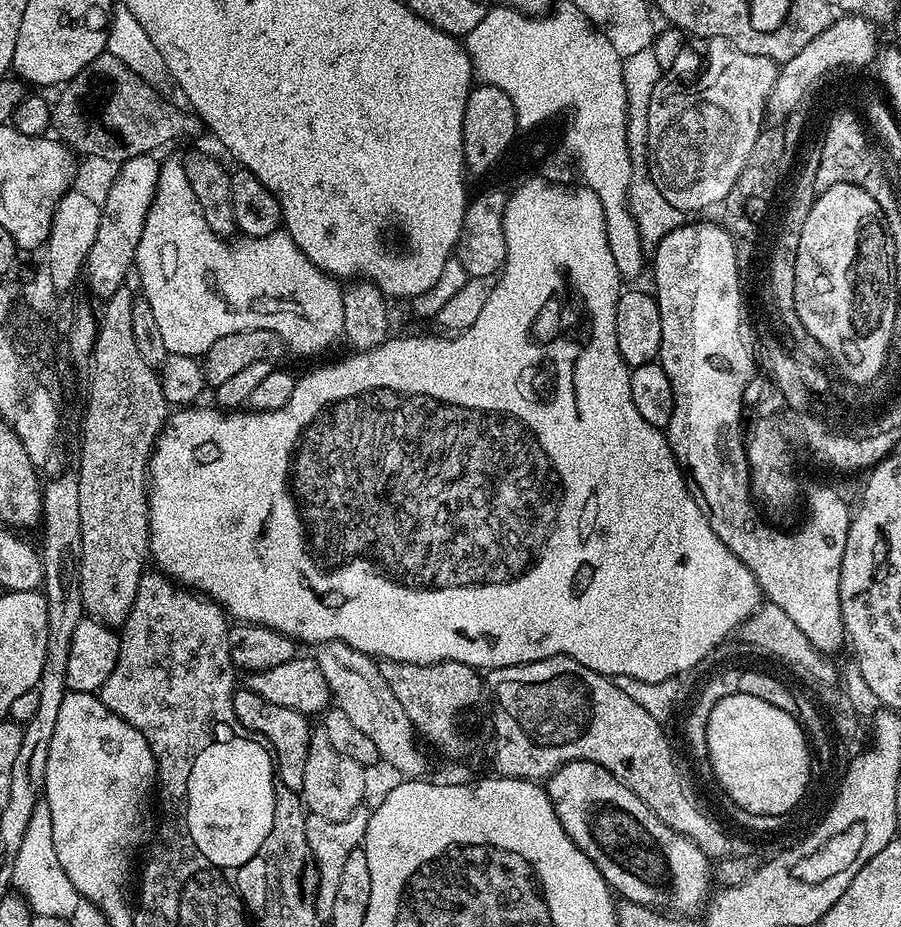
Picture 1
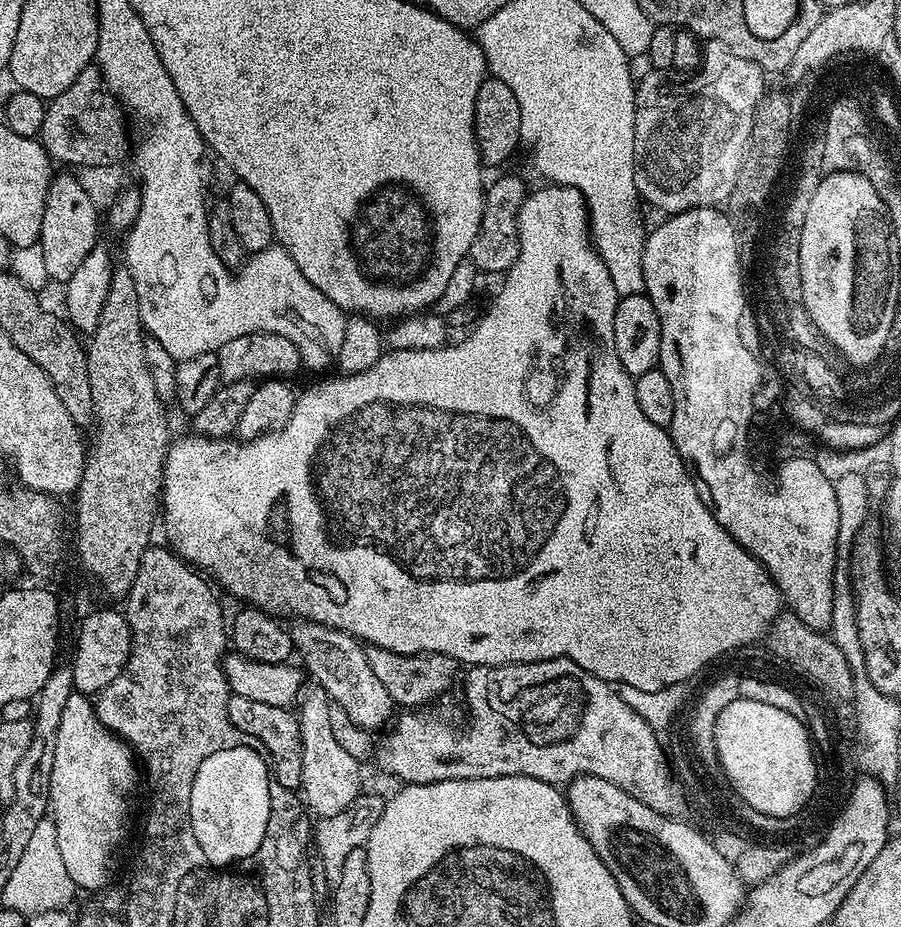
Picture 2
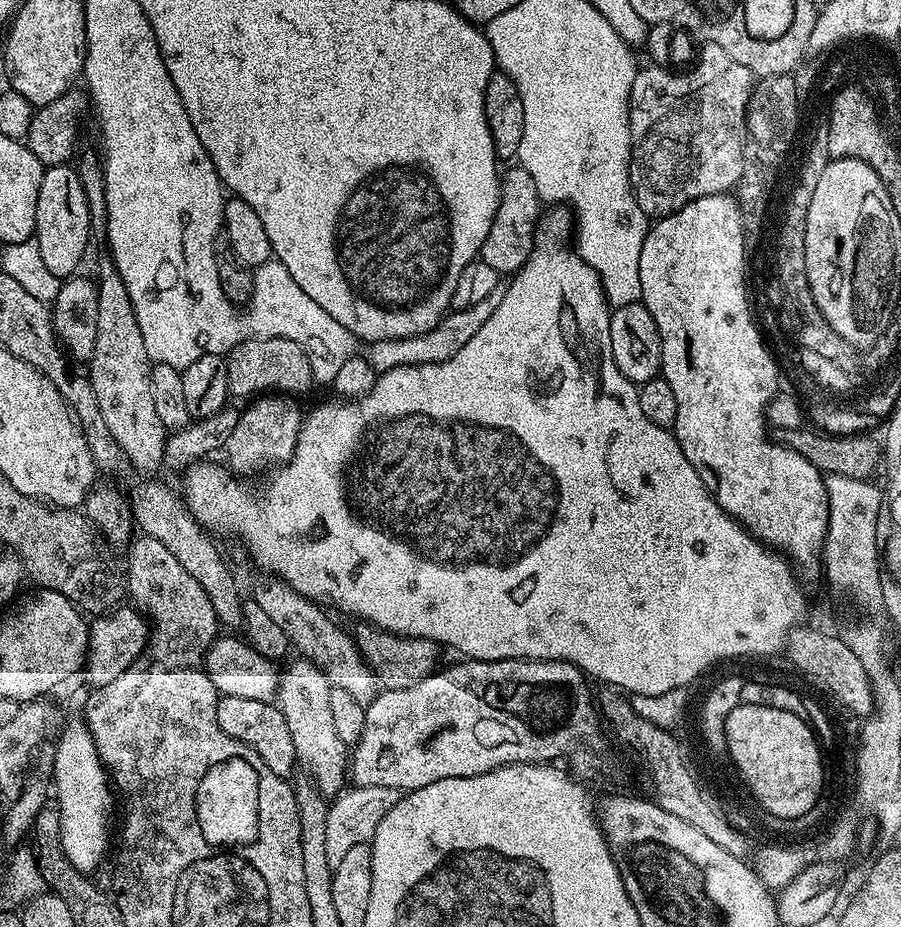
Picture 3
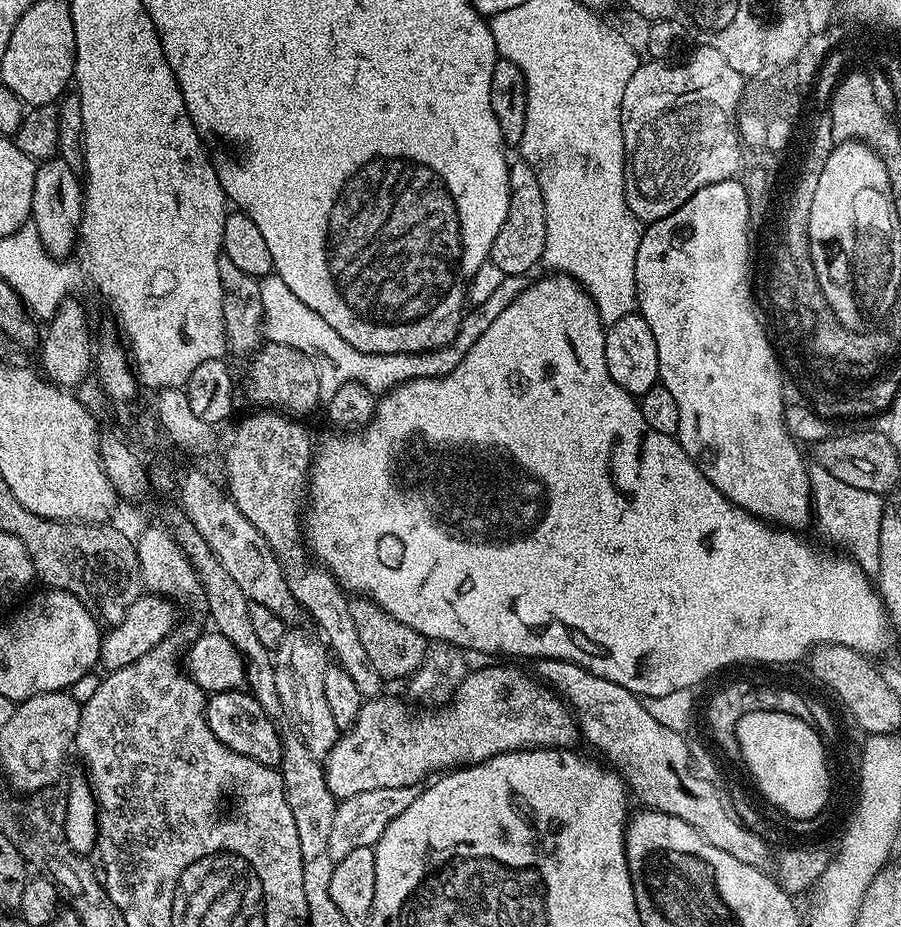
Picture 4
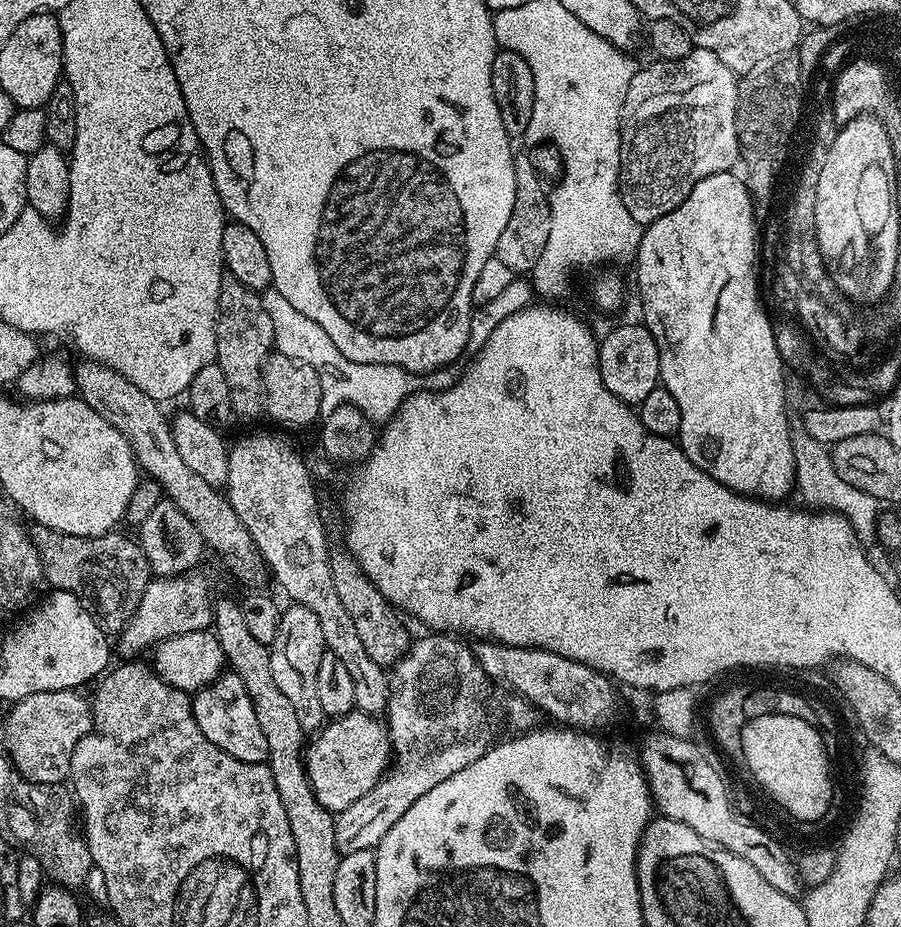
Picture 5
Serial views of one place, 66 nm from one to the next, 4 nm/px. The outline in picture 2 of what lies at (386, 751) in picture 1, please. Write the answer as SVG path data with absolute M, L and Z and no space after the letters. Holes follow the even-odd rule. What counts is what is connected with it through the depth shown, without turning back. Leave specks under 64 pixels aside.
M297 619L293 624L296 625L291 625L290 628L292 647L298 656L301 656L299 659L310 673L311 679L313 676L316 679L313 681L324 689L329 701L342 706L342 710L346 710L346 714L350 714L350 718L354 718L358 726L369 730L377 730L376 728L380 727L383 729L393 719L394 705L378 674L370 670L370 662L364 653L365 645L349 632L313 620Z

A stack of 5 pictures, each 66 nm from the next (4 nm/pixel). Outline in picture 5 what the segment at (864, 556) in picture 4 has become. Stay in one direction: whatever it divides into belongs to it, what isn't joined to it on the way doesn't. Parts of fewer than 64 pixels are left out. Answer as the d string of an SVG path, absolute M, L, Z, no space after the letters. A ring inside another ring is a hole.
M789 417L791 430L791 450L794 451L796 492L807 507L829 512L837 512L850 522L857 536L862 540L871 539L875 535L876 523L880 517L880 502L866 491L845 482L832 466L831 453L826 446L810 436L804 428L802 417Z

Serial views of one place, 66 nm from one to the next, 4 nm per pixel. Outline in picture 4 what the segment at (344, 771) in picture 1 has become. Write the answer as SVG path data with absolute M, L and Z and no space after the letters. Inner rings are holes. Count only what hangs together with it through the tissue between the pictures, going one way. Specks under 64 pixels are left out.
M292 631L285 635L283 644L274 652L274 686L278 686L278 698L282 698L284 716L292 719L291 727L302 738L306 750L310 750L310 754L317 758L323 758L336 745L342 730L334 726L334 717L326 703L326 693L322 686L324 672L330 666L330 652L313 636Z

